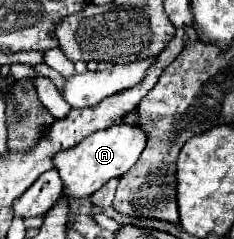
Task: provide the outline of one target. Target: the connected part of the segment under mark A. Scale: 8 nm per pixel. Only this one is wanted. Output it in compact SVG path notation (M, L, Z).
M121 124L111 126L105 130L95 132L93 136L87 136L81 144L59 152L53 156L53 164L63 180L63 192L67 198L87 198L93 192L97 192L107 180L119 178L125 174L139 158L139 154L145 148L145 132L137 126Z

